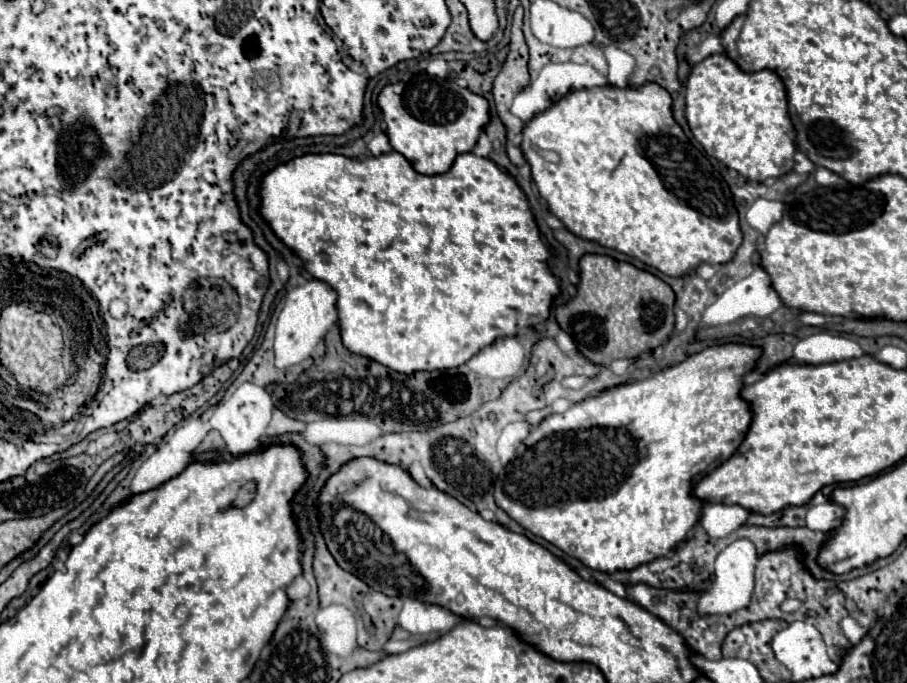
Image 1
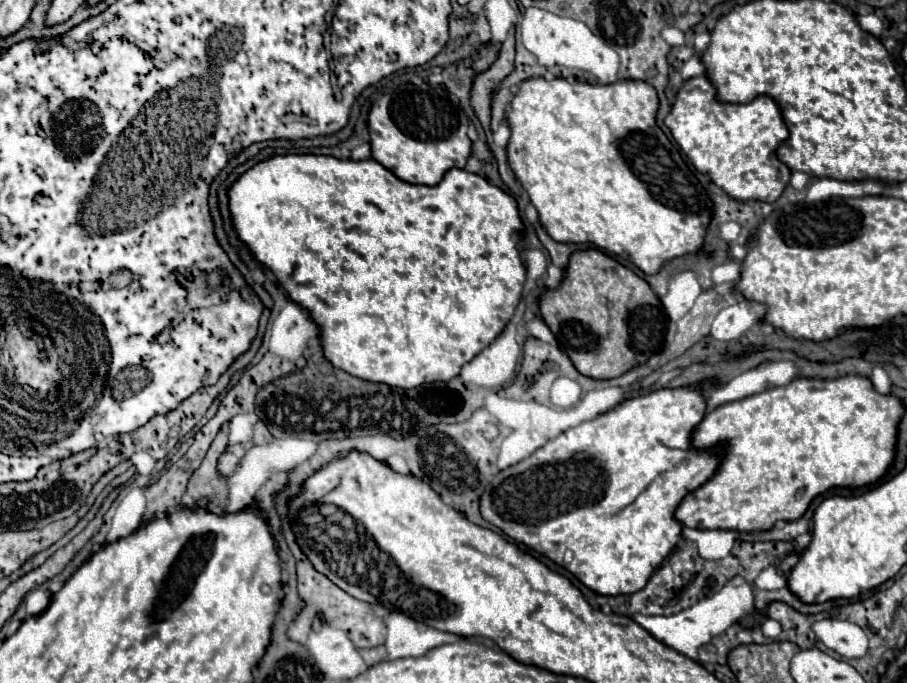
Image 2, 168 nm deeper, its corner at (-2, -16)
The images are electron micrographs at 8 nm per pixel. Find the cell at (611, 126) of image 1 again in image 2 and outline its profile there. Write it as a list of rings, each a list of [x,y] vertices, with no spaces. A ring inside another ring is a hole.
[[[529,78],[521,82],[507,114],[511,128],[507,162],[553,240],[597,246],[633,262],[645,274],[655,274],[667,260],[691,254],[701,246],[713,214],[711,200],[681,152],[655,124],[657,108],[657,92],[643,80],[589,84],[565,78]]]

